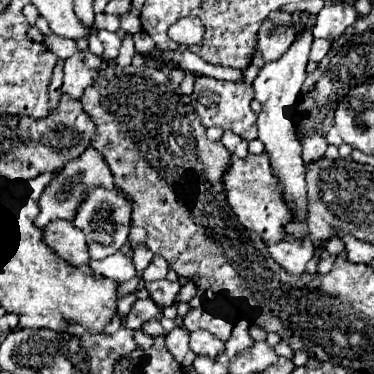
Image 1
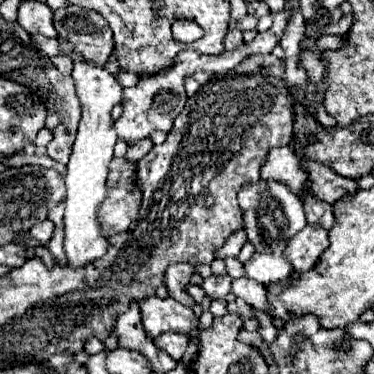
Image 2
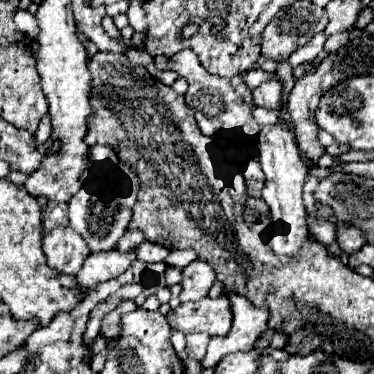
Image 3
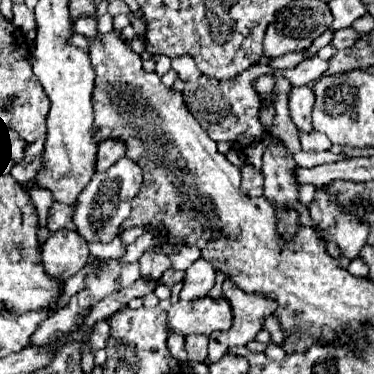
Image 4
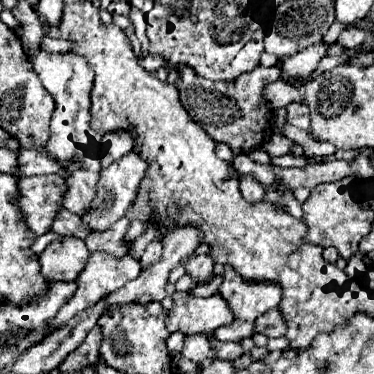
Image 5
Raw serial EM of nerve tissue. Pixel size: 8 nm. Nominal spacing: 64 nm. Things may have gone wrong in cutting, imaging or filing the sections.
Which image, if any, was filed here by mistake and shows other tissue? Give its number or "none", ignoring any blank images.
none

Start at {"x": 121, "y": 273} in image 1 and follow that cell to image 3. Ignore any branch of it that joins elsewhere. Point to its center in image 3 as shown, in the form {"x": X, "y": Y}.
{"x": 99, "y": 268}

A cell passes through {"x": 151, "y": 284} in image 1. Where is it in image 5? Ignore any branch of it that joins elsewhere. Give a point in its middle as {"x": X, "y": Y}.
{"x": 152, "y": 254}

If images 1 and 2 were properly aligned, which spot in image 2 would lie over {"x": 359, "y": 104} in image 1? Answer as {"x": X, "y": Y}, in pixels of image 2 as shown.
{"x": 14, "y": 104}

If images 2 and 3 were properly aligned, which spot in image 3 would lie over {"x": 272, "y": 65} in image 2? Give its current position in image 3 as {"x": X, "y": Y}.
{"x": 101, "y": 65}

